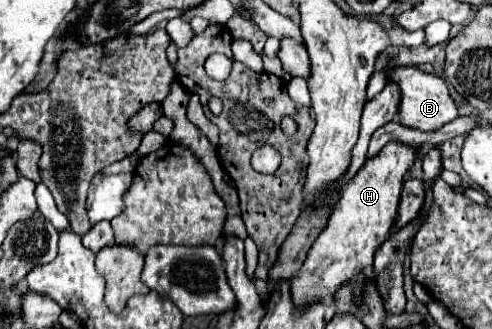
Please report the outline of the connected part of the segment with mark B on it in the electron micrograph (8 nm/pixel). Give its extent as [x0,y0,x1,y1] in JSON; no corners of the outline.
[389,65,459,131]

